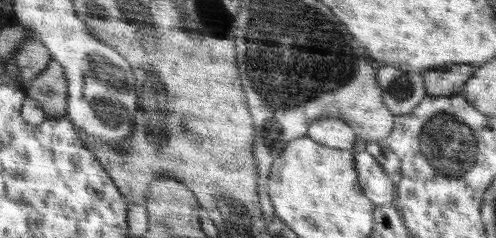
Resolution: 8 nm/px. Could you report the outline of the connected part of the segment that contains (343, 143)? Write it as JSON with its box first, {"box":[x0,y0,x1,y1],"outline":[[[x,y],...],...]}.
{"box":[307,118,357,150],"outline":[[[323,118],[310,123],[307,137],[323,146],[339,150],[353,150],[357,140],[355,131],[339,118]]]}

